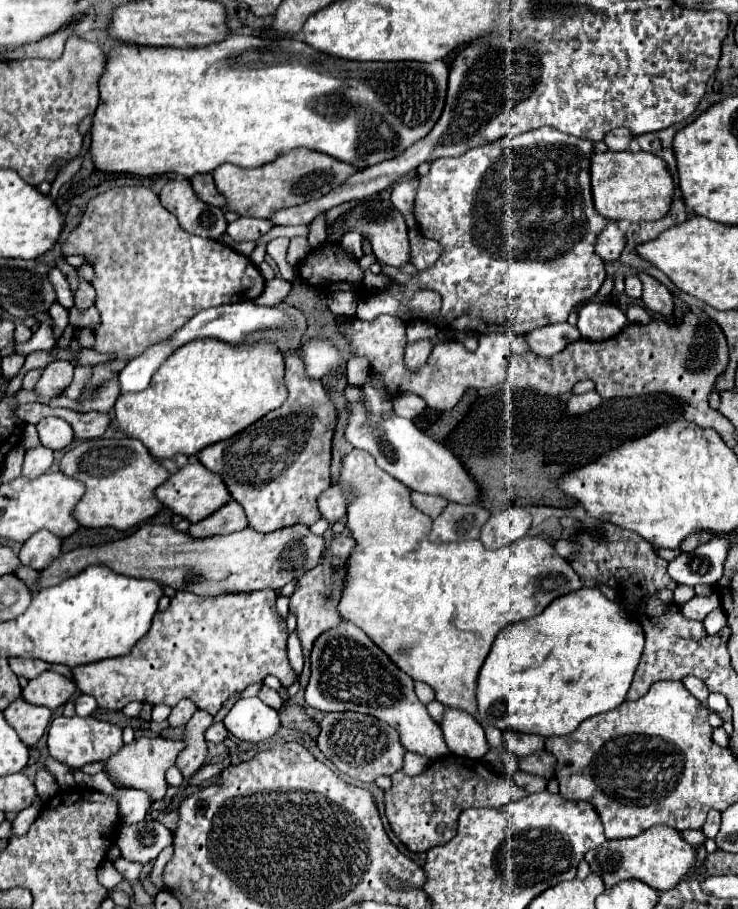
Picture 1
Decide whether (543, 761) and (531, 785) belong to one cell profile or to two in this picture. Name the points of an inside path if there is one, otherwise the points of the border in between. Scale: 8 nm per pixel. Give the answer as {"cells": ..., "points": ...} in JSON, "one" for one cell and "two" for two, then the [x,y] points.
{"cells":"two","points":[[520,770],[532,775],[538,775],[538,777],[545,777],[549,780]]}

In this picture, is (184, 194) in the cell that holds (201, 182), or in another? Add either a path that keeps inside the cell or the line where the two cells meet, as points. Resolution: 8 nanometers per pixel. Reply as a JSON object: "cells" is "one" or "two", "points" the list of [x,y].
{"cells":"two","points":[[190,180],[196,195],[204,203],[225,209]]}

